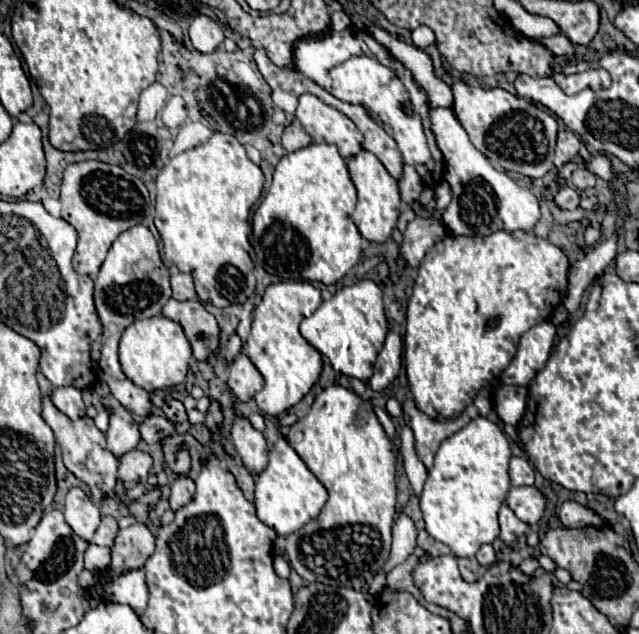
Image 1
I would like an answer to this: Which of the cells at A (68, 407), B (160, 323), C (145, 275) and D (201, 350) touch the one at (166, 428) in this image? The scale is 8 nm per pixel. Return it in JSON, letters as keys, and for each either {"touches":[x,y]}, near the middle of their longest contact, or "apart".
{"A":"apart","B":"apart","C":{"touches":[149,415]},"D":"apart"}

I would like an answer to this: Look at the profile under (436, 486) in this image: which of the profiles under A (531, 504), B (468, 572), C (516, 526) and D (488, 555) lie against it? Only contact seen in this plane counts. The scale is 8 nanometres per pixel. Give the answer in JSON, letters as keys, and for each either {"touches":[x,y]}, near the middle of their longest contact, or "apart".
{"A":{"touches":[507,494]},"B":{"touches":[466,557]},"C":{"touches":[497,519]},"D":{"touches":[480,546]}}

